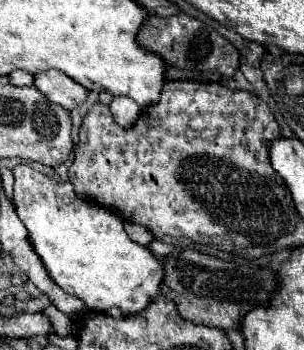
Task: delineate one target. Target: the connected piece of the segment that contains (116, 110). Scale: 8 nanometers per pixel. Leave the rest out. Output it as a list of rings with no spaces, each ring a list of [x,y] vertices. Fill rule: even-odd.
[[[115,97],[115,101],[109,105],[109,109],[111,109],[115,123],[123,129],[135,125],[135,121],[141,115],[141,107],[135,101],[131,101],[129,97]]]

